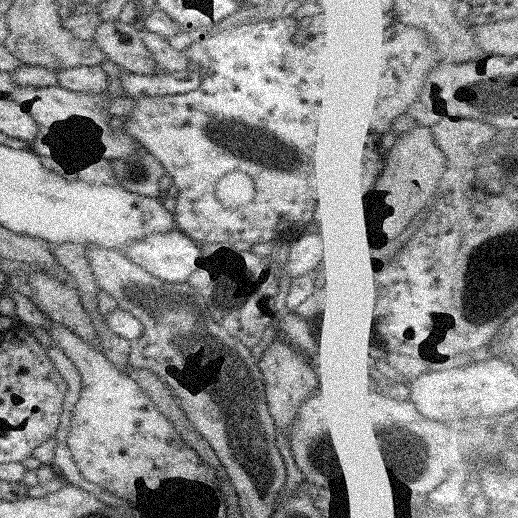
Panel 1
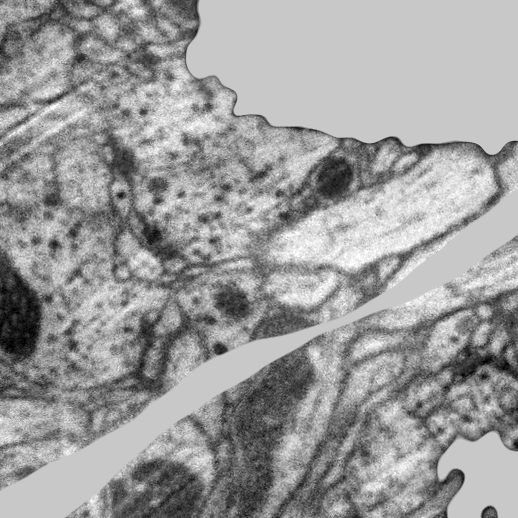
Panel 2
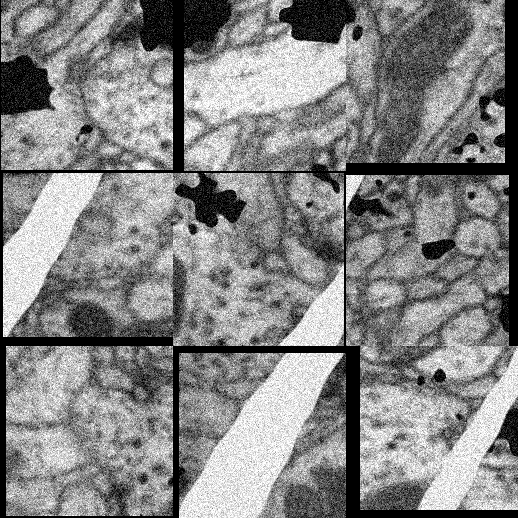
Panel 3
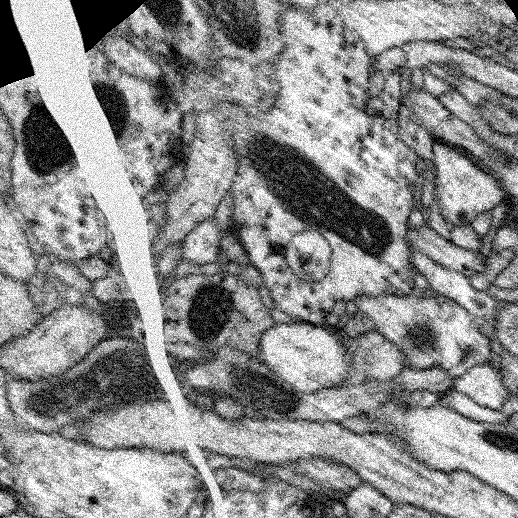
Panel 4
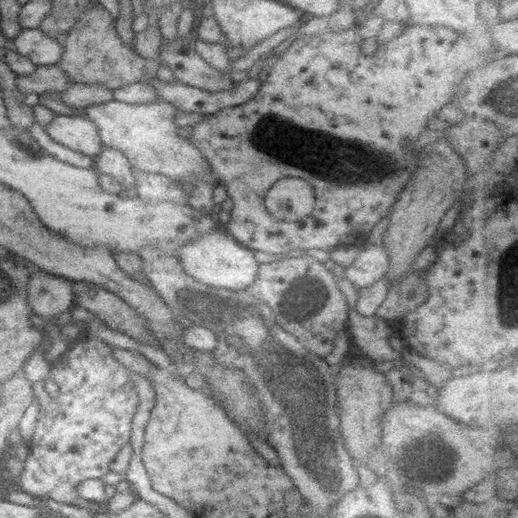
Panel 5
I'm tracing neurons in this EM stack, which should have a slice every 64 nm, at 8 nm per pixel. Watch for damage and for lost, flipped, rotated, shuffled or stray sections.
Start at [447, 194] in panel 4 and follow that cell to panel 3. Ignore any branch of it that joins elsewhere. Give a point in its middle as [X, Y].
[463, 360]

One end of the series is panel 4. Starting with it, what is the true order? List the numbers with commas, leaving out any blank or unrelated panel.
4, 5, 1, 3, 2

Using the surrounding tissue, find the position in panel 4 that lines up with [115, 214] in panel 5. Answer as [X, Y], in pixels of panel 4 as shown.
[396, 407]

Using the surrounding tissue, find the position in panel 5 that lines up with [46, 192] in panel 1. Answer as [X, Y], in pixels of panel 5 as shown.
[106, 207]

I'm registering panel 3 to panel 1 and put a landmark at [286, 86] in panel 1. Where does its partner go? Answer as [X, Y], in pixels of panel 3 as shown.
[156, 444]

